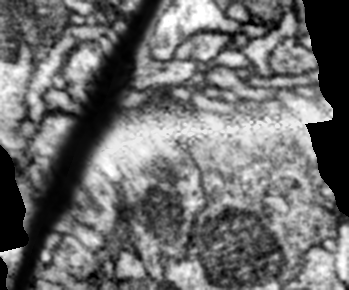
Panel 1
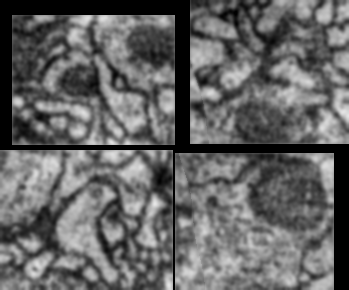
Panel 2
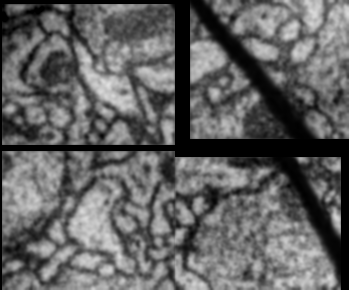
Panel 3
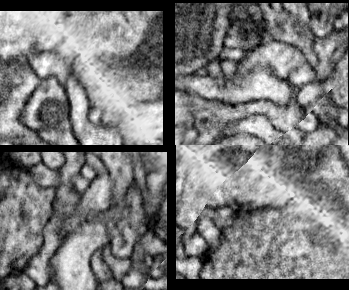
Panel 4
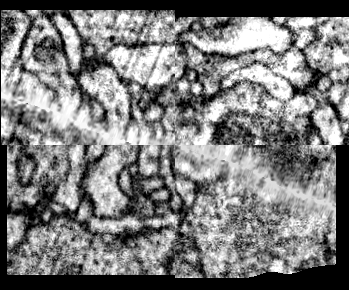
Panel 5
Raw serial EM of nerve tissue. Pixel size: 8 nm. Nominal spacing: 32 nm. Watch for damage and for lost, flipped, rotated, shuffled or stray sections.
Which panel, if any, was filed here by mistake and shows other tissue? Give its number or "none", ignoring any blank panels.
none

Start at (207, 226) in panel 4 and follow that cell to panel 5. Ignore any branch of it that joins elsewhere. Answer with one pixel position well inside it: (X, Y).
(187, 191)

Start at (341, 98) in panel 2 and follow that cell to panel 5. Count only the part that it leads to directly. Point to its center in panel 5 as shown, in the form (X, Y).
(326, 121)

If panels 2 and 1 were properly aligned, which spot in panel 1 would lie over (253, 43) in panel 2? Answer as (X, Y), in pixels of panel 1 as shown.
(82, 230)

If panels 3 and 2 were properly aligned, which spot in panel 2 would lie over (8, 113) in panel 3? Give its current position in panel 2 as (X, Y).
(28, 116)

